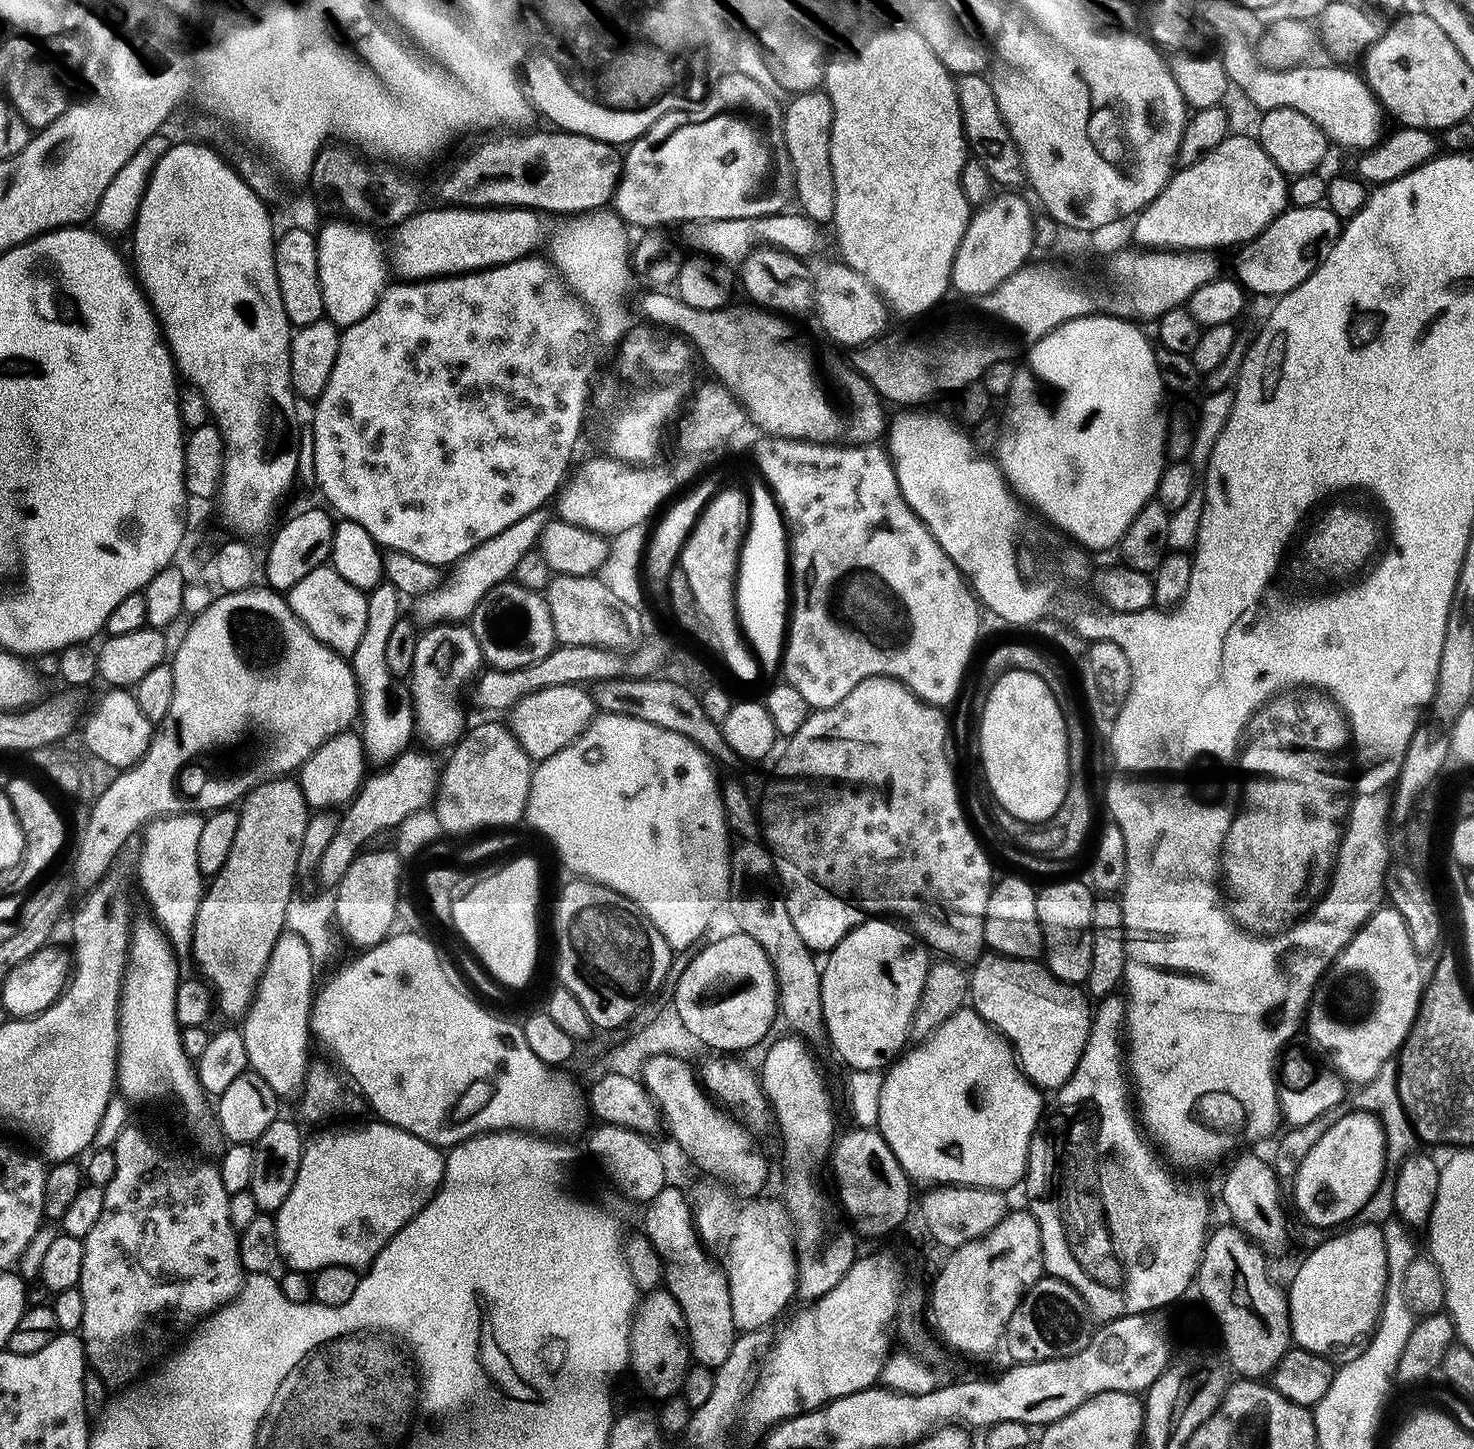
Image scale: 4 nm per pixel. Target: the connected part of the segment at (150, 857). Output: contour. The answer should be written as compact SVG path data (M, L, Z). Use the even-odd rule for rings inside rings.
M181 812L179 816L158 816L149 820L142 829L144 841L140 844L140 888L148 899L151 915L164 929L169 944L180 954L192 951L192 931L194 918L200 909L200 897L206 891L205 881L198 870L198 838L202 834L205 817L193 812Z

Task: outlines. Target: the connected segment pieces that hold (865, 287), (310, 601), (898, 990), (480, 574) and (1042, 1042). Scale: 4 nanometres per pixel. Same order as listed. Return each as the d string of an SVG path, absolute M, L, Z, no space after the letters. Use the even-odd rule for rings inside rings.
M843 262L835 263L826 265L824 273L815 277L815 315L820 315L820 324L830 339L837 340L840 344L852 344L851 346L869 343L887 329L884 327L888 324L890 309L862 274Z
M323 564L289 588L286 599L292 608L292 613L304 623L306 630L310 630L310 634L314 634L314 638L318 638L318 642L322 642L328 648L333 648L339 656L351 657L366 630L368 598L365 593L350 586L340 574L332 569L331 565Z
M865 918L835 942L837 944L833 946L828 961L823 961L820 973L820 997L827 1043L832 1043L833 1050L849 1064L847 1067L853 1072L887 1069L909 1043L914 1010L918 1006L922 986L926 986L929 949L921 943L911 927L892 918Z
M537 510L526 514L518 522L506 526L494 538L482 542L474 550L470 550L461 560L456 561L452 572L447 573L446 579L437 588L415 597L416 616L421 625L430 626L434 623L451 618L456 622L464 622L471 617L472 611L480 605L480 601L489 595L491 588L496 584L503 584L516 567L521 567L522 561L537 547L539 532L544 528L546 516L543 511Z
M984 954L974 967L970 972L970 1004L976 1015L1008 1041L1020 1071L1037 1088L1061 1088L1074 1074L1090 1034L1093 1009L1090 1004L1088 1008L1089 997L1077 985L1059 980L1036 960Z

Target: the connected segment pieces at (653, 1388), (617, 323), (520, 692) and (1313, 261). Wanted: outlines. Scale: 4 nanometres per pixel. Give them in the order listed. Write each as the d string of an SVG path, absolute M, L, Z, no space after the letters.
M666 1290L647 1293L639 1301L636 1314L632 1318L630 1338L630 1372L636 1375L640 1388L657 1402L674 1397L684 1387L684 1376L690 1367L688 1331L686 1318L682 1318L682 1306Z
M593 210L567 220L570 221L553 231L546 245L547 255L563 276L564 283L587 304L595 319L599 339L615 345L630 328L628 308L624 305L624 291L634 281L628 252L629 229L612 210Z
M573 644L558 646L553 652L546 654L546 658L542 658L530 666L522 666L516 670L488 668L481 671L474 680L476 689L472 692L472 700L480 708L489 708L492 712L502 711L501 713L503 713L534 690L563 684L588 686L593 682L623 677L625 675L624 660L620 656L623 655L619 651L607 648L591 648Z
M1327 205L1314 207L1289 206L1283 214L1270 222L1262 234L1248 241L1236 256L1235 279L1249 293L1279 298L1296 289L1316 269L1320 258L1320 246L1327 245L1338 235L1338 218Z

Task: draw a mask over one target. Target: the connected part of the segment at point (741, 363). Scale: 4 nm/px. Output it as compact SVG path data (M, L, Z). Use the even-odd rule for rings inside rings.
M648 290L640 300L640 312L649 325L660 330L675 330L704 355L708 368L719 383L726 385L744 407L745 417L761 428L761 433L787 440L815 440L817 444L871 444L886 432L885 401L870 386L868 379L840 360L819 360L792 337L785 317L755 306L725 307L718 312L703 312L686 306L679 295L668 290Z

